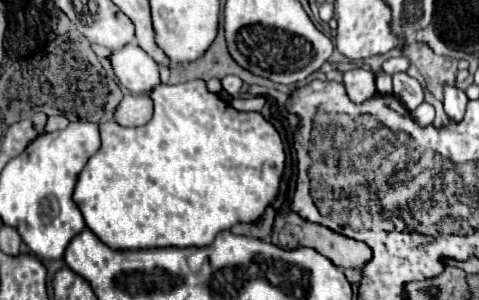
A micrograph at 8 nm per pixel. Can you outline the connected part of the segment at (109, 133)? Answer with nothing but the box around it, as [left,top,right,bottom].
[74,43,286,251]

